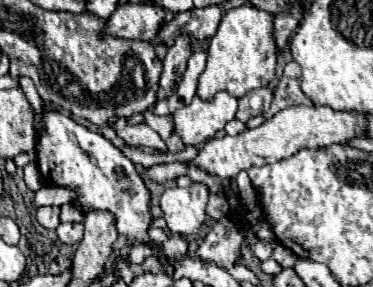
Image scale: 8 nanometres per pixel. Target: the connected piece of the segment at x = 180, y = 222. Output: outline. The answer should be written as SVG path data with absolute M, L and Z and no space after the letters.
M193 184L191 188L167 188L161 196L167 228L181 236L197 234L207 220L207 198L209 190L203 184Z

